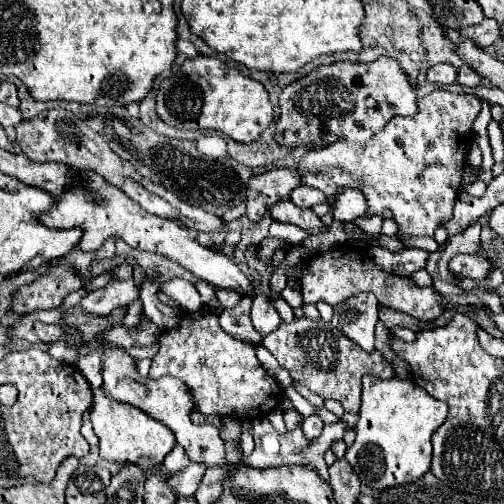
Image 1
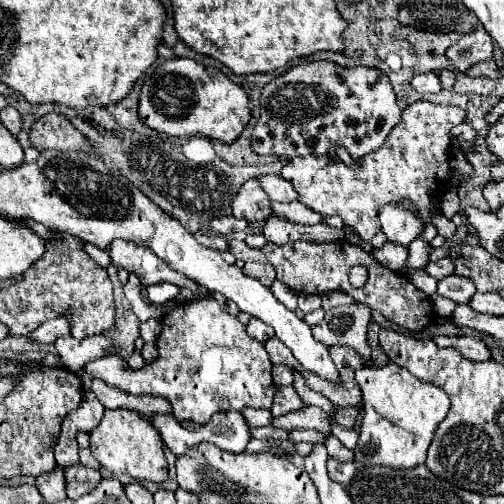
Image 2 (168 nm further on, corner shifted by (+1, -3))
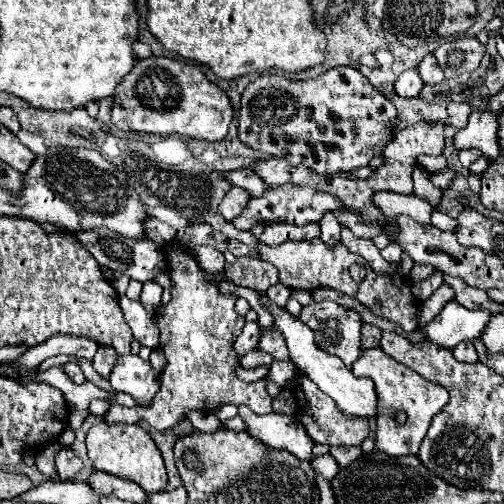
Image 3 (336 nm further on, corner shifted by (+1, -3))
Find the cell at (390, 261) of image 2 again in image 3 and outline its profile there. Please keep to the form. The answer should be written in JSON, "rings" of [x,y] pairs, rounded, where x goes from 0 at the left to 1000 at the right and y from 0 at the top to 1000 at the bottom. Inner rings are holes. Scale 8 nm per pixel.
{"rings":[[[770,484],[762,496],[754,496],[754,504],[770,524],[790,524],[798,512],[798,500],[794,492],[786,492],[786,484]]]}

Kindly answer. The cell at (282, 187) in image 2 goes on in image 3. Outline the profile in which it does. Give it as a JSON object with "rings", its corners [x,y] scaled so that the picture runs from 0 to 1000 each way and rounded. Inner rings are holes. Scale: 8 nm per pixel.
{"rings":[[[472,333],[472,337],[460,337],[456,349],[448,349],[452,361],[460,369],[476,369],[484,373],[496,389],[516,389],[524,385],[524,373],[532,373],[508,345],[500,345],[492,333]]]}

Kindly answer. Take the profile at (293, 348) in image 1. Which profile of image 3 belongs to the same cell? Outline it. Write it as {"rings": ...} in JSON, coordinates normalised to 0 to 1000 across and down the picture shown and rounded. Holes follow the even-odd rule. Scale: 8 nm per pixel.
{"rings":[[[500,694],[500,698],[492,698],[492,706],[484,706],[476,714],[476,726],[484,726],[484,730],[516,730],[516,726],[536,726],[536,718],[540,718],[540,706],[532,706],[528,698]]]}

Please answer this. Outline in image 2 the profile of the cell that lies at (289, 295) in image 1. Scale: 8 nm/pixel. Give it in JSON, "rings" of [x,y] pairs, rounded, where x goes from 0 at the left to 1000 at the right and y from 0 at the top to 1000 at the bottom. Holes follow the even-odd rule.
{"rings":[[[544,556],[544,563],[536,567],[540,583],[571,611],[571,615],[587,615],[587,595],[591,595],[591,583],[579,579],[579,571],[563,571],[563,563],[556,563],[556,556]]]}

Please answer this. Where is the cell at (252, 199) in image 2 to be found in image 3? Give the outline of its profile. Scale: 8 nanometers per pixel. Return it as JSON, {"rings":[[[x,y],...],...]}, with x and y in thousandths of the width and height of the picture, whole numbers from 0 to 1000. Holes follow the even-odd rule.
{"rings":[[[456,373],[444,389],[444,397],[437,401],[433,409],[433,421],[452,437],[460,440],[480,417],[484,417],[484,405],[492,405],[492,381],[484,381],[480,373]]]}

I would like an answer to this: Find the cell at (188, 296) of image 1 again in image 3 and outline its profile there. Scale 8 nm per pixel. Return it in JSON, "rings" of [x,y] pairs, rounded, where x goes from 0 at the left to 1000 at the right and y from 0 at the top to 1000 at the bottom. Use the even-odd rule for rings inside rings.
{"rings":[[[302,556],[294,563],[286,563],[286,575],[278,583],[278,599],[298,623],[306,623],[310,611],[317,607],[317,599],[321,599],[321,567],[313,567]]]}

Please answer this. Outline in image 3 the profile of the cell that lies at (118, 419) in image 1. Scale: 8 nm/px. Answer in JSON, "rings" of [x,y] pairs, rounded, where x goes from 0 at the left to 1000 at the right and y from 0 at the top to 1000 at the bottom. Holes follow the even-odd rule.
{"rings":[[[190,837],[175,861],[171,861],[171,889],[175,889],[175,909],[183,913],[190,933],[226,940],[234,948],[250,948],[270,956],[278,968],[286,968],[286,976],[310,980],[310,976],[325,976],[329,968],[329,929],[325,929],[325,913],[317,905],[317,893],[310,889],[306,873],[298,869],[298,861],[278,849],[274,841],[226,841],[214,845],[210,837]]]}

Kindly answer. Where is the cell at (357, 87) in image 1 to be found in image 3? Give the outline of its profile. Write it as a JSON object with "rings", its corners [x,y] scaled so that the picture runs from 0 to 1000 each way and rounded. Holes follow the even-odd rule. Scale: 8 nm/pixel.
{"rings":[[[667,131],[639,151],[607,163],[583,163],[563,151],[516,151],[488,171],[476,194],[472,222],[472,274],[500,298],[563,313],[575,325],[603,325],[631,345],[690,345],[718,329],[730,329],[750,310],[786,246],[786,214],[766,198],[710,139],[698,131]]]}

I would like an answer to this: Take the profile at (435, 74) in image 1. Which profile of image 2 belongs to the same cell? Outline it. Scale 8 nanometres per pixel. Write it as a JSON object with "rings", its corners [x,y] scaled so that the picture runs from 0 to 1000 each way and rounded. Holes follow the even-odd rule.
{"rings":[[[853,143],[853,147],[829,147],[821,159],[817,159],[817,175],[845,187],[845,183],[873,183],[877,179],[877,167],[873,167],[873,151],[865,151],[865,143]]]}

